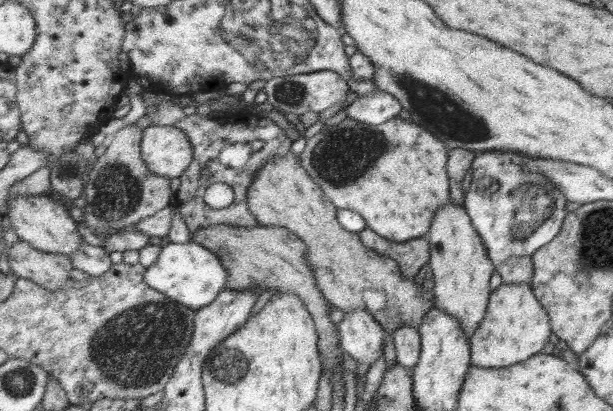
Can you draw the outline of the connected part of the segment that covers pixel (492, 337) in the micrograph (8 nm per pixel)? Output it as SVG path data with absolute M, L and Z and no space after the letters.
M501 284L498 289L490 292L484 319L478 323L470 339L467 339L470 364L483 368L499 368L526 361L548 343L550 332L546 311L534 298L528 284Z

